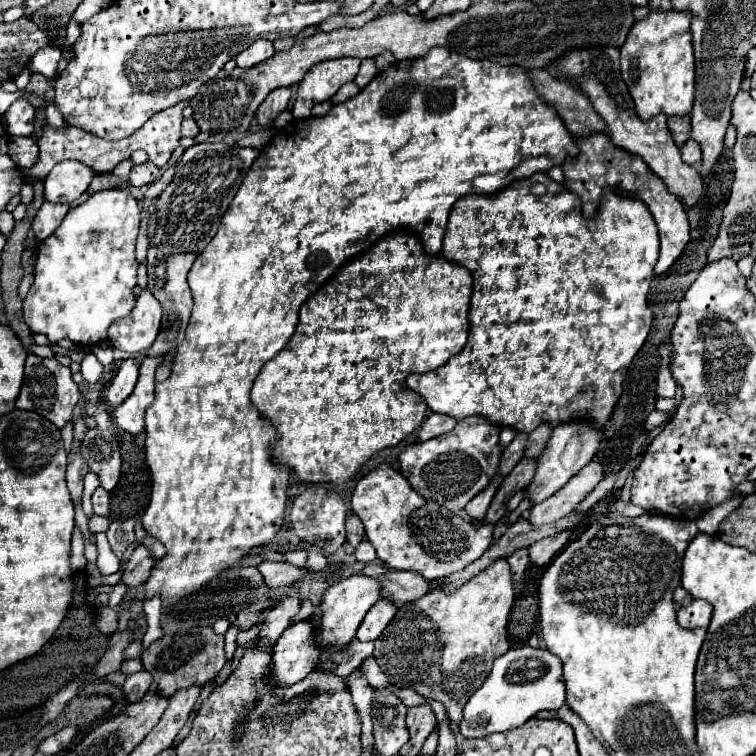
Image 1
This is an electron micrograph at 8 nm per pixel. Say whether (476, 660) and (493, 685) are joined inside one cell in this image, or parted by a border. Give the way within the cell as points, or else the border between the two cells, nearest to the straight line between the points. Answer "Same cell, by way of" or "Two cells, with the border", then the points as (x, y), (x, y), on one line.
Two cells, with the border (469, 699), (470, 694), (473, 694), (474, 690), (479, 689), (482, 682), (489, 675), (494, 660), (499, 655), (505, 653)

